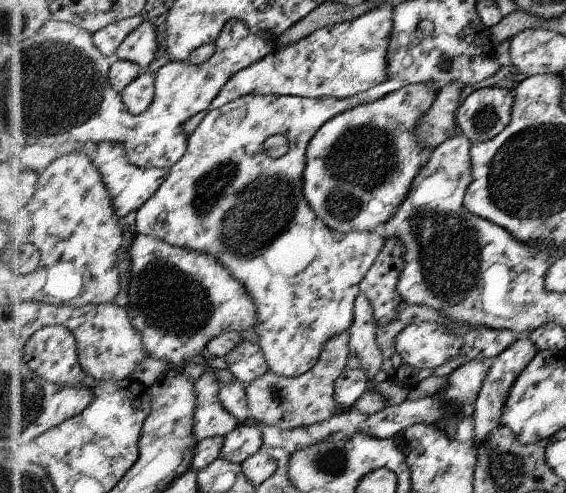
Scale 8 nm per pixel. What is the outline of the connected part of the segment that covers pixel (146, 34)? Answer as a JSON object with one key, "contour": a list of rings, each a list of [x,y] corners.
{"contour":[[[146,21],[138,30],[127,38],[121,49],[115,55],[119,60],[133,61],[148,70],[151,63],[155,62],[159,51],[159,39],[157,39],[157,27]]]}

